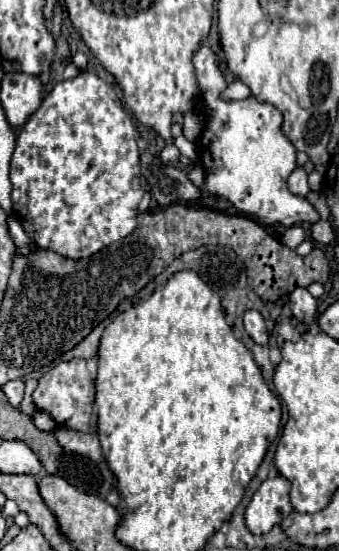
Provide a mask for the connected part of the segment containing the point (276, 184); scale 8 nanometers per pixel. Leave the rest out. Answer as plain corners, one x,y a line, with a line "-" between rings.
208,40
200,42
192,64
198,82
196,102
206,116
196,140
198,160
206,170
206,190
230,200
234,208
264,226
282,224
290,228
306,222
318,222
320,214
308,198
296,196
288,190
288,176
296,168
296,148
282,132
280,110
252,96
244,100
224,100
222,94
228,84
220,68
220,60

